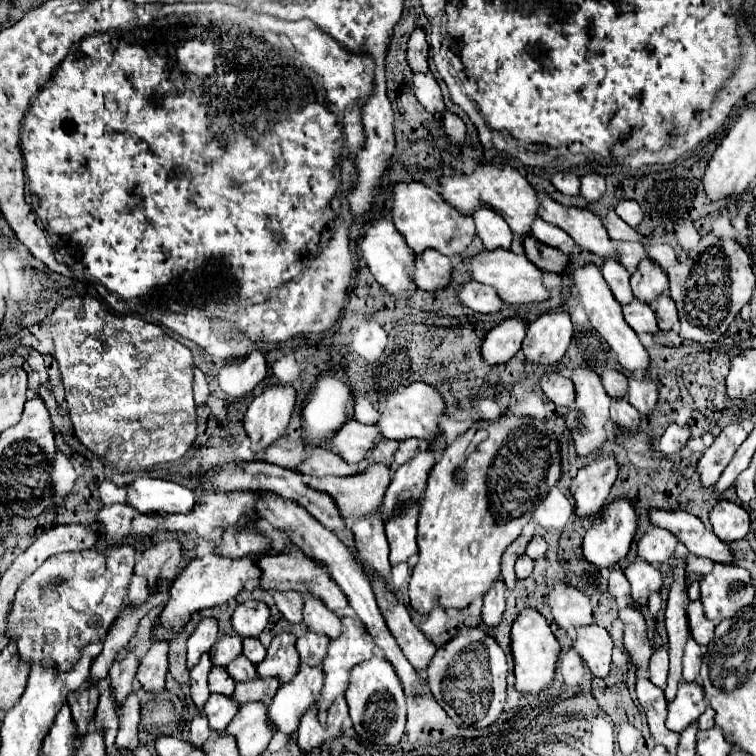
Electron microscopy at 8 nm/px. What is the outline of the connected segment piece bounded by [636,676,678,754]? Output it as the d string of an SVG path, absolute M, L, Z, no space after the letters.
M640 676L636 682L636 692L638 692L638 702L646 712L648 718L648 726L652 736L656 738L658 744L666 746L666 750L670 754L676 754L676 746L678 746L678 734L668 730L664 720L666 720L666 698L664 698L664 690L654 686L648 678Z

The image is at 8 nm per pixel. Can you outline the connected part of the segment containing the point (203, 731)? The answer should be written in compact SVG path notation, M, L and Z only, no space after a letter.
M202 710L196 712L196 716L192 718L190 724L190 742L194 746L202 746L202 742L206 742L206 738L210 736L210 728L208 728L208 718Z

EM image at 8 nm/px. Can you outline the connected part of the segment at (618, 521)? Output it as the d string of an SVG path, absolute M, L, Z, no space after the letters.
M616 498L614 502L606 506L606 510L602 510L602 516L598 516L592 522L592 526L588 528L584 536L584 544L582 544L584 558L598 568L616 564L618 560L622 560L628 554L630 544L636 536L636 528L638 528L638 514L636 514L634 502L628 498Z

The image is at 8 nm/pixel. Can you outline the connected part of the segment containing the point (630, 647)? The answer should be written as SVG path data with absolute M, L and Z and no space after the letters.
M624 606L618 612L620 620L624 622L624 646L630 652L636 666L648 666L648 658L652 654L652 648L644 644L646 640L646 622L638 608Z

